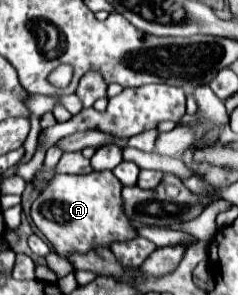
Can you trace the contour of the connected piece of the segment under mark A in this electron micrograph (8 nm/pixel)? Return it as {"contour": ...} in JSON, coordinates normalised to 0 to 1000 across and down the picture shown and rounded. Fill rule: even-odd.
{"contour":[[[471,580],[227,593],[202,634],[134,688],[134,749],[252,871],[546,817],[571,803],[571,769],[555,769],[555,749],[521,729],[521,681],[504,661],[513,634],[521,627],[479,600]]]}

